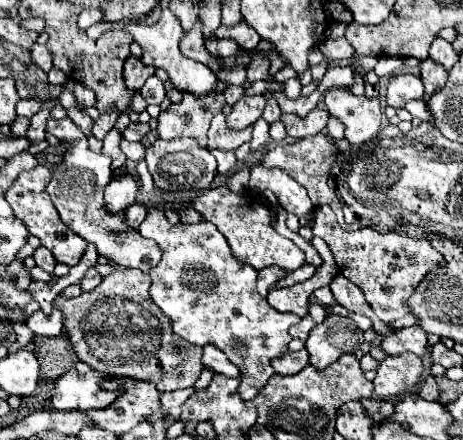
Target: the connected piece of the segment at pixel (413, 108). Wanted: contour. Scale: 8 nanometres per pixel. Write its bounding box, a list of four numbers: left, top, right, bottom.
[404,99,432,121]

